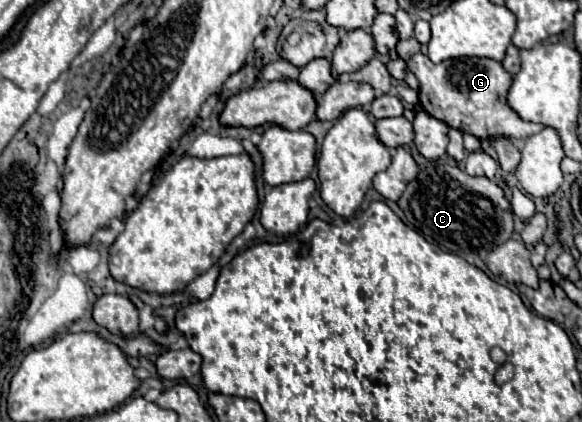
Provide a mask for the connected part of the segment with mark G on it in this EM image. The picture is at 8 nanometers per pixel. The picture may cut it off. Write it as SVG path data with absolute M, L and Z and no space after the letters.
M416 53L408 59L408 69L420 81L420 101L426 111L462 133L472 133L478 139L528 139L530 135L544 129L540 123L522 121L522 117L518 117L518 113L506 105L506 93L512 85L512 75L502 69L500 61L488 57L458 57L434 65L424 53Z

